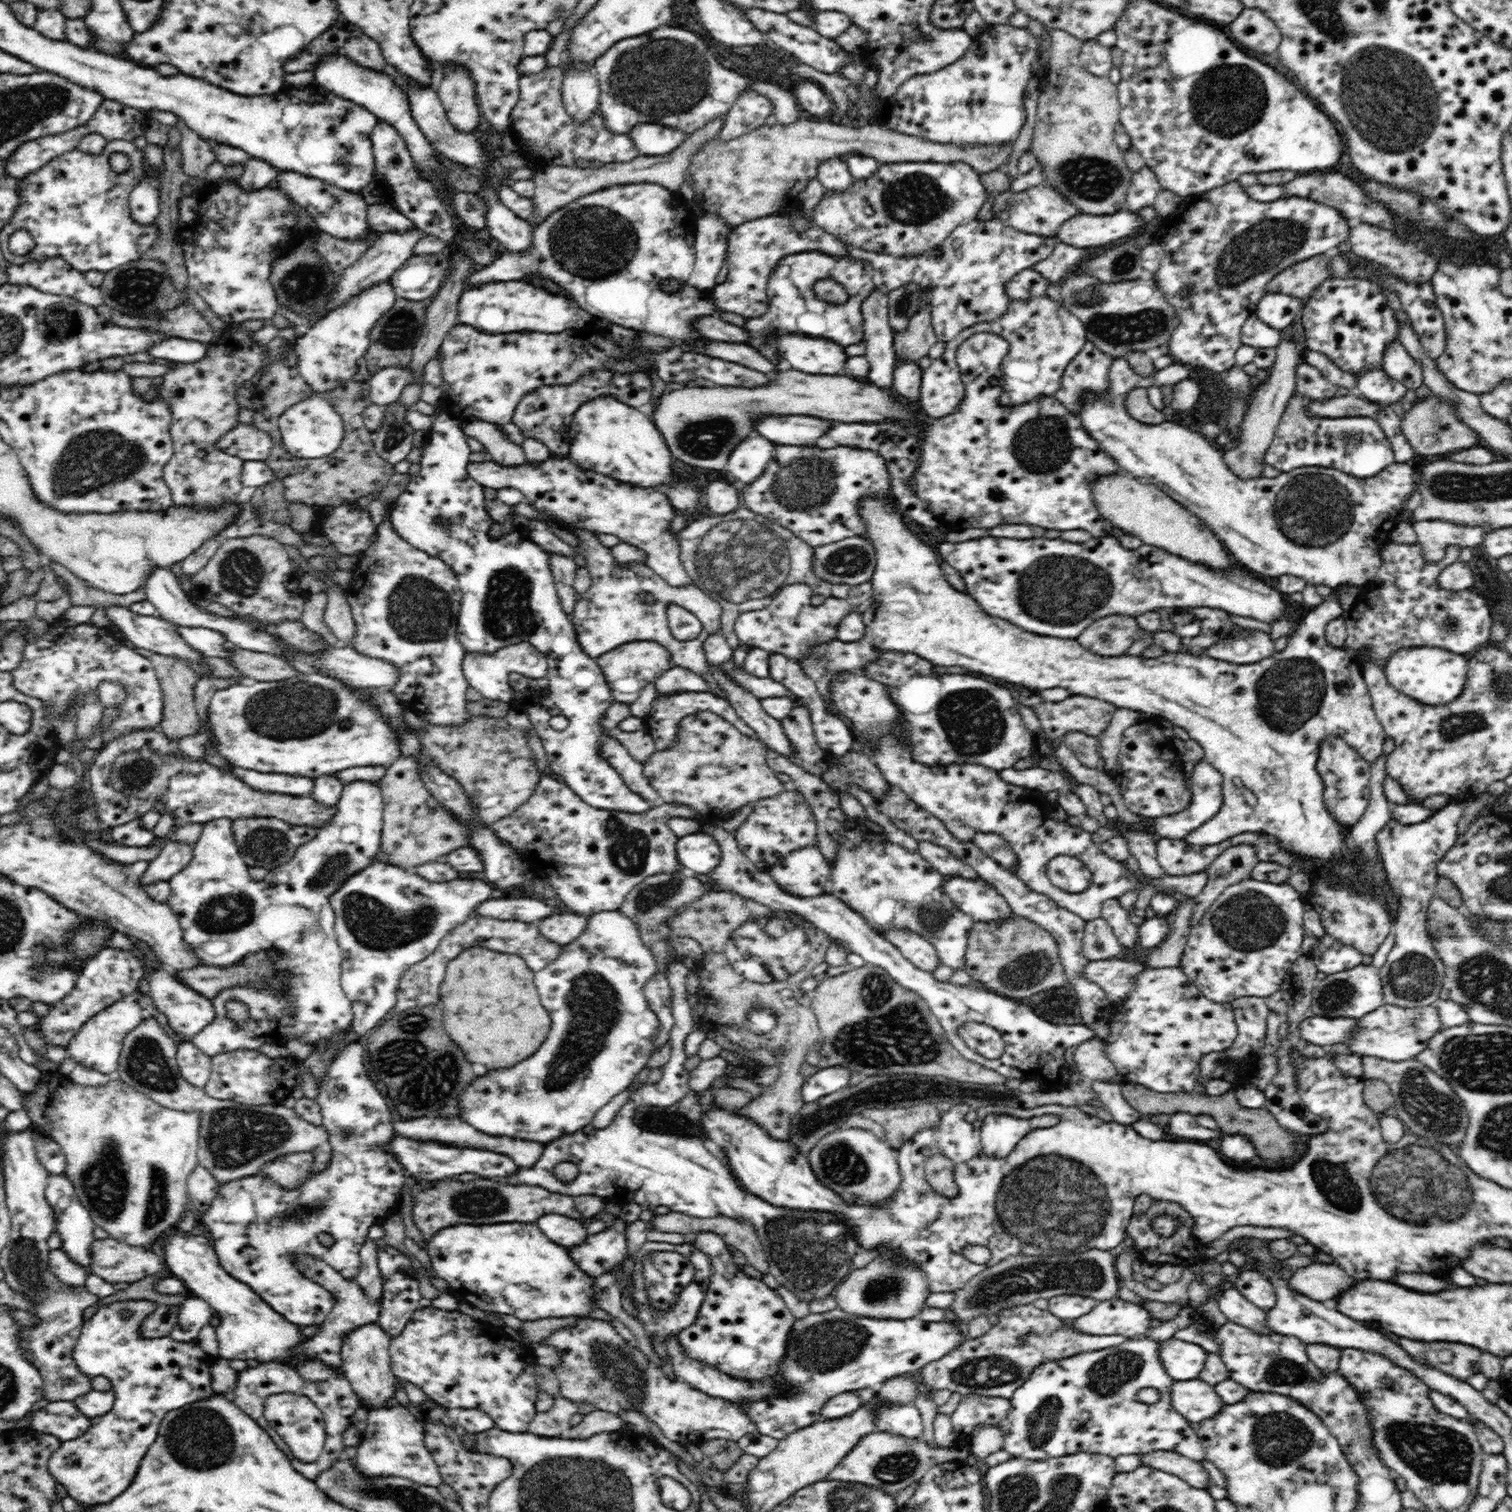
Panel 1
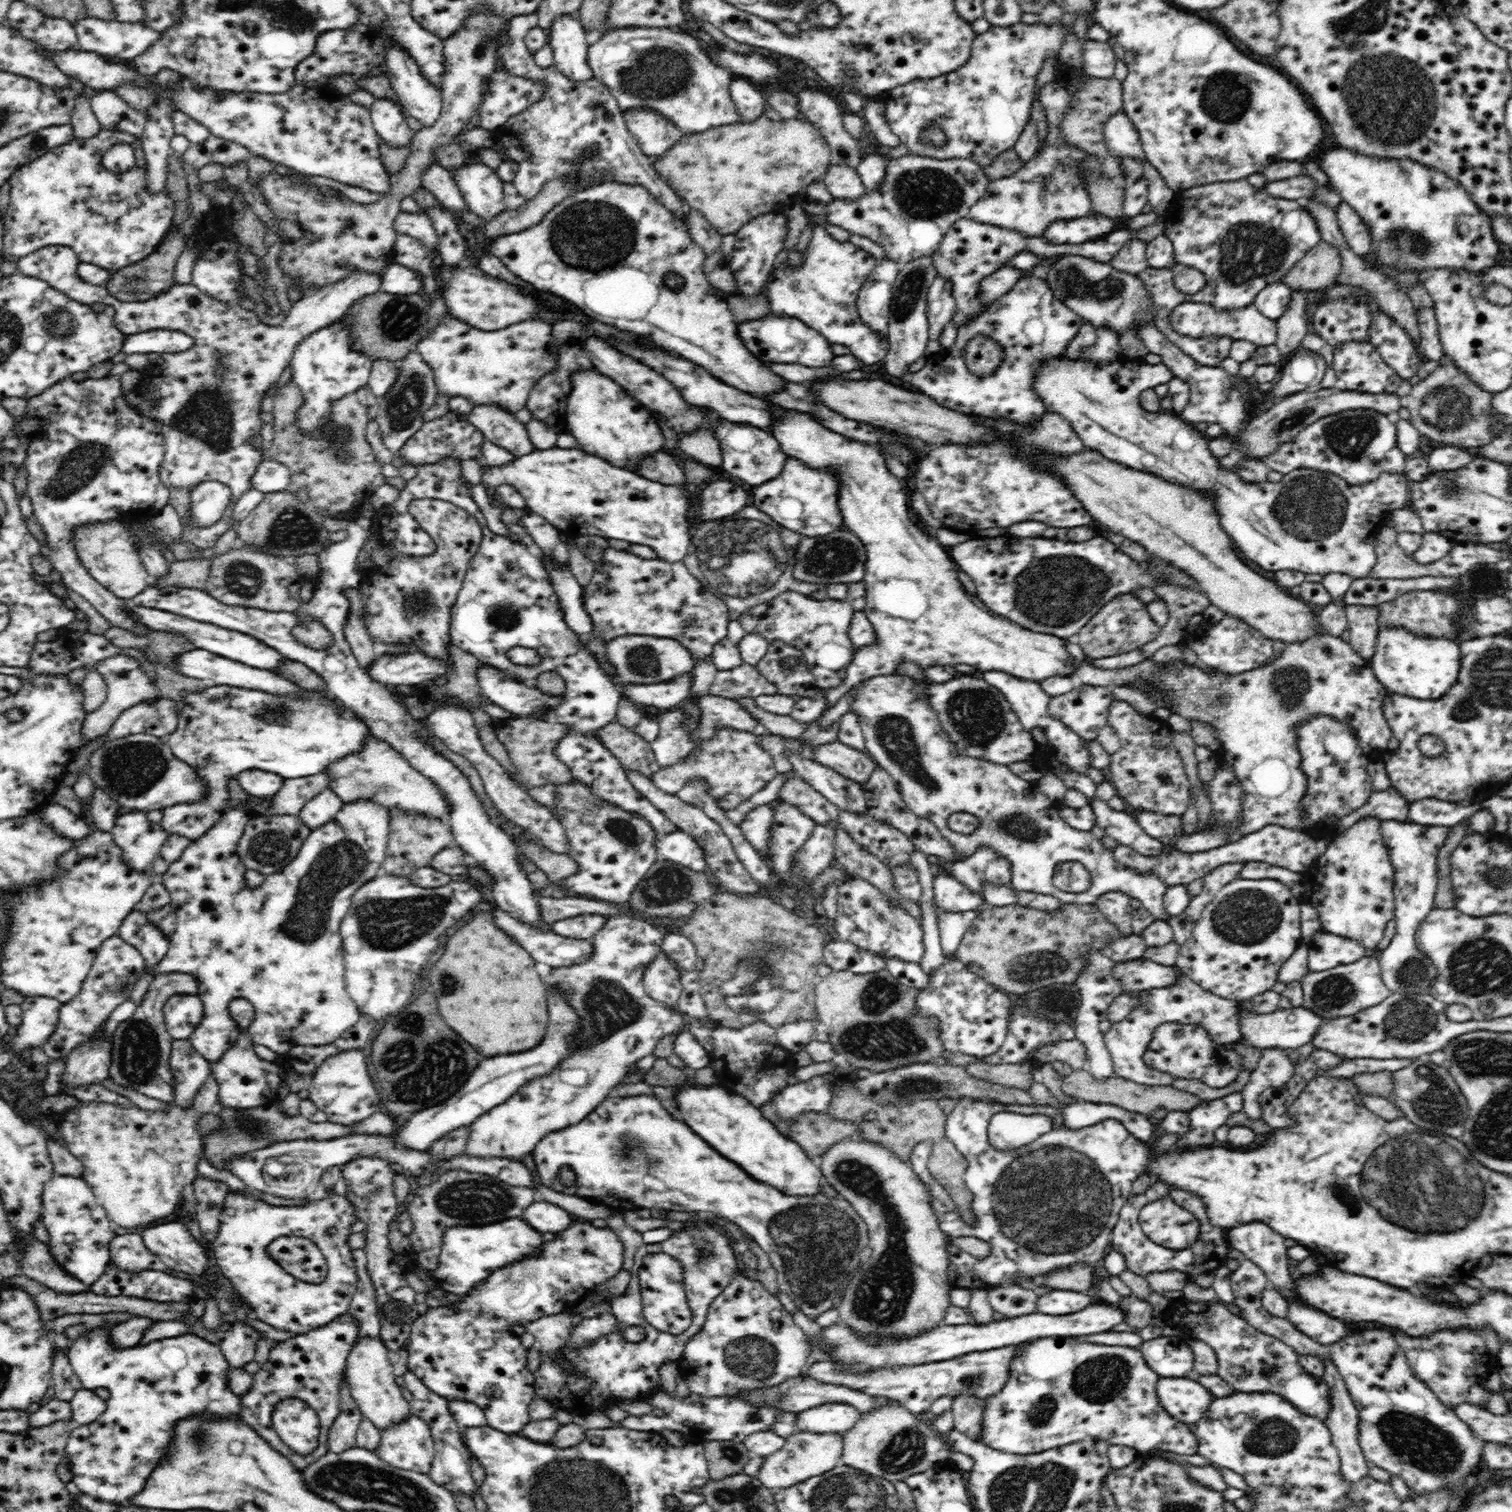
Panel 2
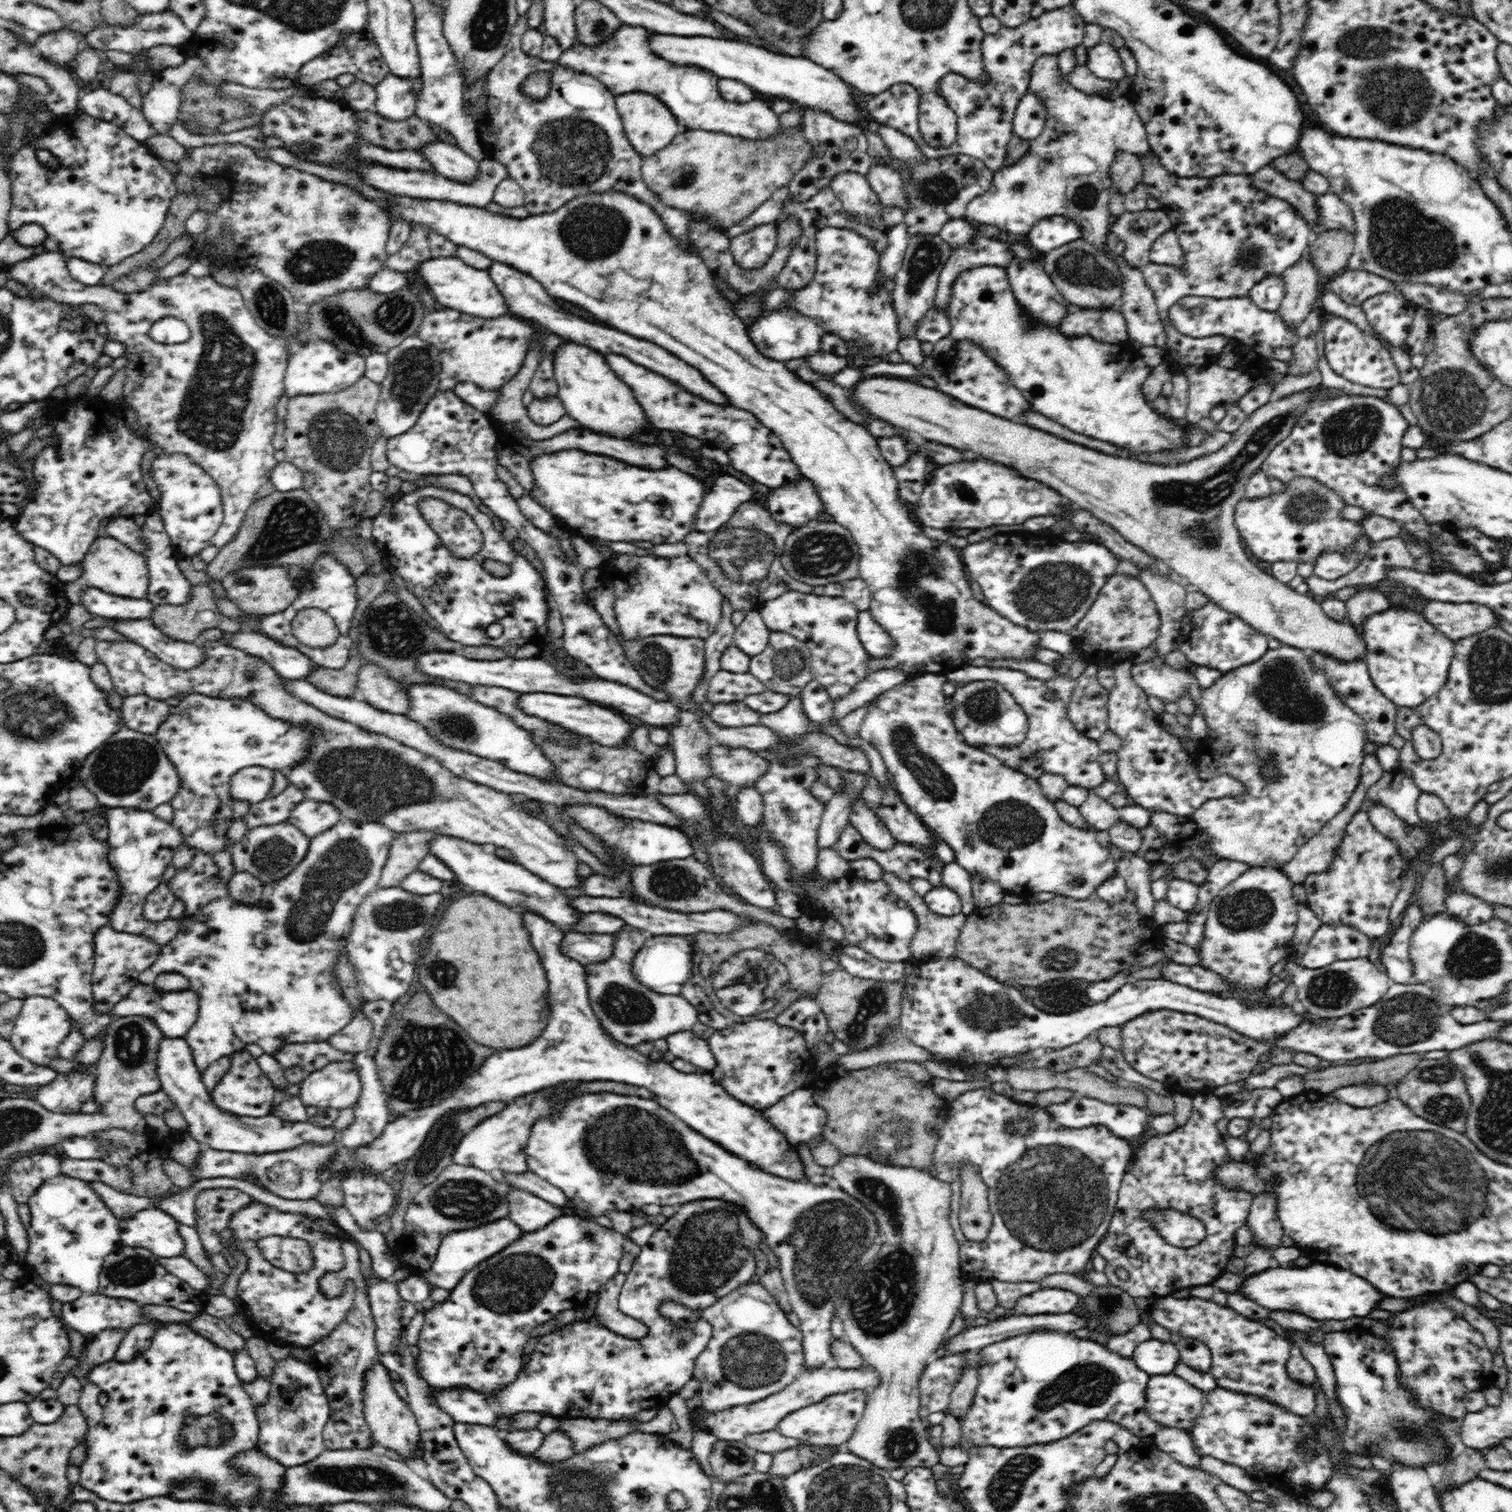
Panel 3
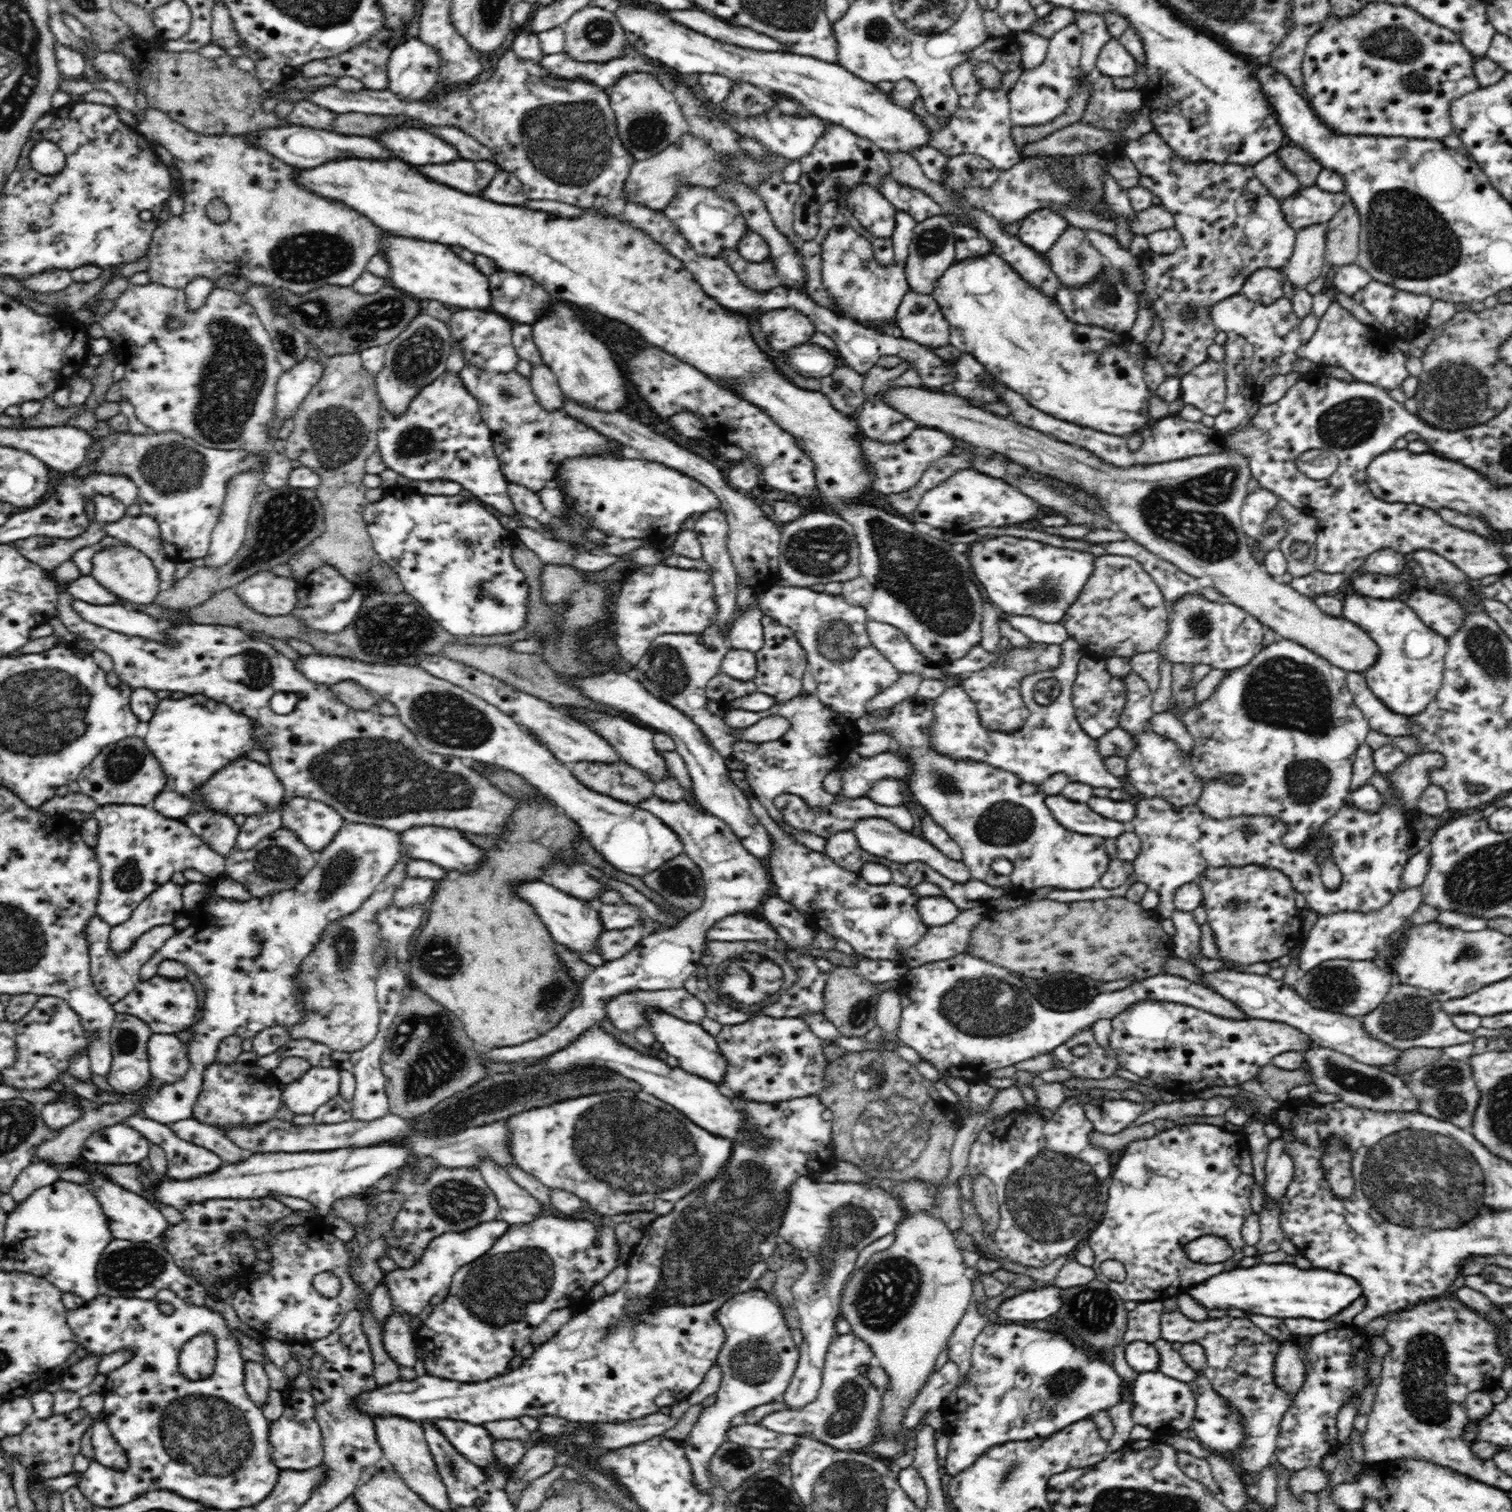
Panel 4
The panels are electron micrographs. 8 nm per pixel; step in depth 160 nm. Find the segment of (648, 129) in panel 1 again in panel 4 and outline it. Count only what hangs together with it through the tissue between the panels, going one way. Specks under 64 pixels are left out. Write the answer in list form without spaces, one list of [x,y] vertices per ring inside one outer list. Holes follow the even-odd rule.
[[[628,74],[620,78],[620,82],[616,82],[612,88],[608,88],[607,93],[615,112],[620,140],[626,150],[640,158],[640,161],[656,156],[668,144],[680,138],[681,134],[689,132],[689,124],[673,91],[650,74]]]

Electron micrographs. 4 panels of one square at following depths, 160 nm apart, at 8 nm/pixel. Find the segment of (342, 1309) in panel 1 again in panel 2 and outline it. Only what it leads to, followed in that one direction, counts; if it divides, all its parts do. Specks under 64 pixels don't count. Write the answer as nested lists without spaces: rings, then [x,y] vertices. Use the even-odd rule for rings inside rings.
[[[280,1237],[268,1245],[267,1251],[284,1270],[300,1280],[321,1283],[326,1278],[329,1268],[325,1256],[311,1240]],[[349,1312],[334,1318],[326,1325],[286,1339],[271,1349],[267,1361],[260,1365],[252,1375],[252,1387],[239,1397],[241,1405],[240,1418],[256,1430],[260,1437],[268,1442],[274,1450],[286,1456],[297,1469],[304,1470],[329,1454],[328,1436],[336,1418],[342,1412],[342,1384],[345,1381],[345,1362],[354,1342],[359,1338],[360,1325]],[[285,1398],[300,1398],[310,1405],[320,1420],[319,1446],[308,1456],[293,1452],[278,1437],[272,1425],[272,1414],[275,1405]]]

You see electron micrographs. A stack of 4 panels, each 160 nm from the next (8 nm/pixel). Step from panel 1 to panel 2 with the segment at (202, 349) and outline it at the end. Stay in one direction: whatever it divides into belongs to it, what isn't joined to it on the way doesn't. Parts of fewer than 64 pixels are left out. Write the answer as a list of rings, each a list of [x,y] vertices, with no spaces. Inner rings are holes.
[[[153,330],[127,335],[122,345],[126,354],[164,354],[190,350],[195,340],[180,331]]]

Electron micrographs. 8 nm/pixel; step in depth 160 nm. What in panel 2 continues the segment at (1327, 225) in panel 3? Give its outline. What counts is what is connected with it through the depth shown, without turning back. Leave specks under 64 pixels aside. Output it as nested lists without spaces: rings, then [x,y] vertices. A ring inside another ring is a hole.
[[[1348,203],[1339,204],[1339,207],[1335,214],[1346,242],[1356,254],[1366,256],[1371,251],[1369,226]]]

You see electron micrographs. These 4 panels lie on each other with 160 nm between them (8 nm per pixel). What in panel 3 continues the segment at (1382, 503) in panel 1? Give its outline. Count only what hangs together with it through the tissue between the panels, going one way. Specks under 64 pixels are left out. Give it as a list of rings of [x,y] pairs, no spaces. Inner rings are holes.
[[[979,266],[962,271],[952,290],[953,296],[947,308],[951,324],[949,335],[955,341],[969,338],[977,342],[995,358],[1036,413],[1090,438],[1092,445],[1099,447],[1108,442],[1110,446],[1125,450],[1125,457],[1132,460],[1146,461],[1145,455],[1190,447],[1187,430],[1158,414],[1145,398],[1142,385],[1153,368],[1144,363],[1128,340],[1108,344],[1089,336],[1068,338],[1056,327],[1029,328],[1010,289],[1007,270],[1001,266]],[[1297,477],[1284,485],[1284,490],[1278,494],[1258,499],[1244,498],[1236,504],[1234,525],[1252,556],[1271,565],[1276,562],[1294,562],[1297,565],[1314,566],[1322,554],[1342,554],[1347,558],[1356,554],[1357,542],[1364,536],[1365,530],[1360,521],[1345,519],[1342,516],[1342,510],[1348,504],[1338,492],[1309,477]]]

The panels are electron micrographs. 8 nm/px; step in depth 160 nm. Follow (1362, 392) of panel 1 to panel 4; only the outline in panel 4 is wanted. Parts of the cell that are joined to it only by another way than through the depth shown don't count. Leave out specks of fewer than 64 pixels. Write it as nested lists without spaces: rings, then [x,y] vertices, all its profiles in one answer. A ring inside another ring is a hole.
[[[1333,299],[1326,313],[1319,320],[1318,328],[1310,341],[1296,350],[1298,358],[1306,358],[1322,366],[1344,368],[1358,381],[1394,390],[1408,378],[1406,354],[1388,340],[1387,332],[1381,332],[1358,321],[1348,310]]]

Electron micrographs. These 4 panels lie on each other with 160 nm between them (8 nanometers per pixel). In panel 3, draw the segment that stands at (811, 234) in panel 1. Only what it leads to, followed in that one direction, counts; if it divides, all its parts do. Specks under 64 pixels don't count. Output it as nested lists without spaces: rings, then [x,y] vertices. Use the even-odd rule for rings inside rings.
[[[778,222],[753,226],[748,231],[732,238],[729,249],[734,261],[742,269],[759,269],[765,265],[777,245]]]

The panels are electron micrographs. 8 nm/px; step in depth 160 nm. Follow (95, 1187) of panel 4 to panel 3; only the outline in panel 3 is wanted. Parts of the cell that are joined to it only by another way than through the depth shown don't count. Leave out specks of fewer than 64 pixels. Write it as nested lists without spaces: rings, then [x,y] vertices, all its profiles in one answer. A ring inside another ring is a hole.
[[[163,1210],[138,1211],[131,1219],[119,1221],[119,1227],[122,1245],[148,1249],[159,1259],[184,1257],[179,1222]]]

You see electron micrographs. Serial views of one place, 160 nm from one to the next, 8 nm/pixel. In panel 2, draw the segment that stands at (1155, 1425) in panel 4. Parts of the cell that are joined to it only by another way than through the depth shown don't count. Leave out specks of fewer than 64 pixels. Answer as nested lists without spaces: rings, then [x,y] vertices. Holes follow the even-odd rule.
[[[1161,1377],[1158,1382],[1158,1398],[1173,1419],[1182,1423],[1198,1423],[1209,1410],[1214,1397],[1192,1377]]]

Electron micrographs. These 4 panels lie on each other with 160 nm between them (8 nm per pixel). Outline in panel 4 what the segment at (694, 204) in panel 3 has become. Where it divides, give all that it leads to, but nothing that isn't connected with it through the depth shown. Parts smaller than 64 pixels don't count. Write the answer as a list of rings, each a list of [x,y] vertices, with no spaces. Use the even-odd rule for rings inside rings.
[[[686,132],[681,134],[680,138],[676,138],[672,144],[668,144],[656,156],[643,161],[636,160],[628,175],[624,192],[629,201],[658,211],[663,211],[672,202],[680,185],[714,189],[721,194],[722,185],[742,183],[750,187],[752,191],[756,191],[758,195],[759,186],[774,173],[782,174],[790,162],[790,159],[770,150],[766,150],[760,158],[755,158],[753,154],[749,154],[741,147],[734,154],[716,152],[701,136]]]

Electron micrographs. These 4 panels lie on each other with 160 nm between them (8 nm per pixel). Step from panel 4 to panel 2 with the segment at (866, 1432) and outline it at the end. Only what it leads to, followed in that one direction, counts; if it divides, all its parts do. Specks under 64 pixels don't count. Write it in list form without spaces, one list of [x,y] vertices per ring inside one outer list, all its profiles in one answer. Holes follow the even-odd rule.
[[[829,1403],[816,1406],[806,1412],[798,1413],[797,1431],[806,1430],[813,1433],[830,1433],[845,1435],[859,1422],[861,1414],[847,1403]]]

